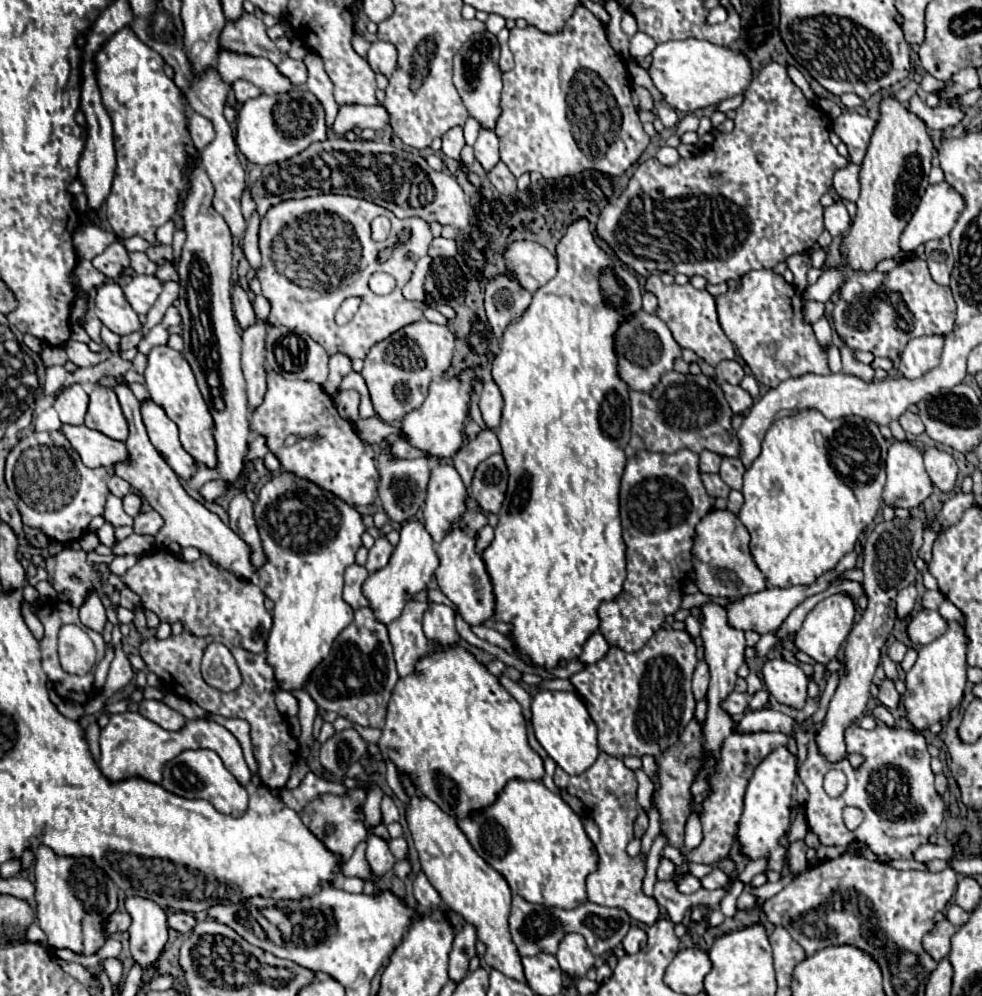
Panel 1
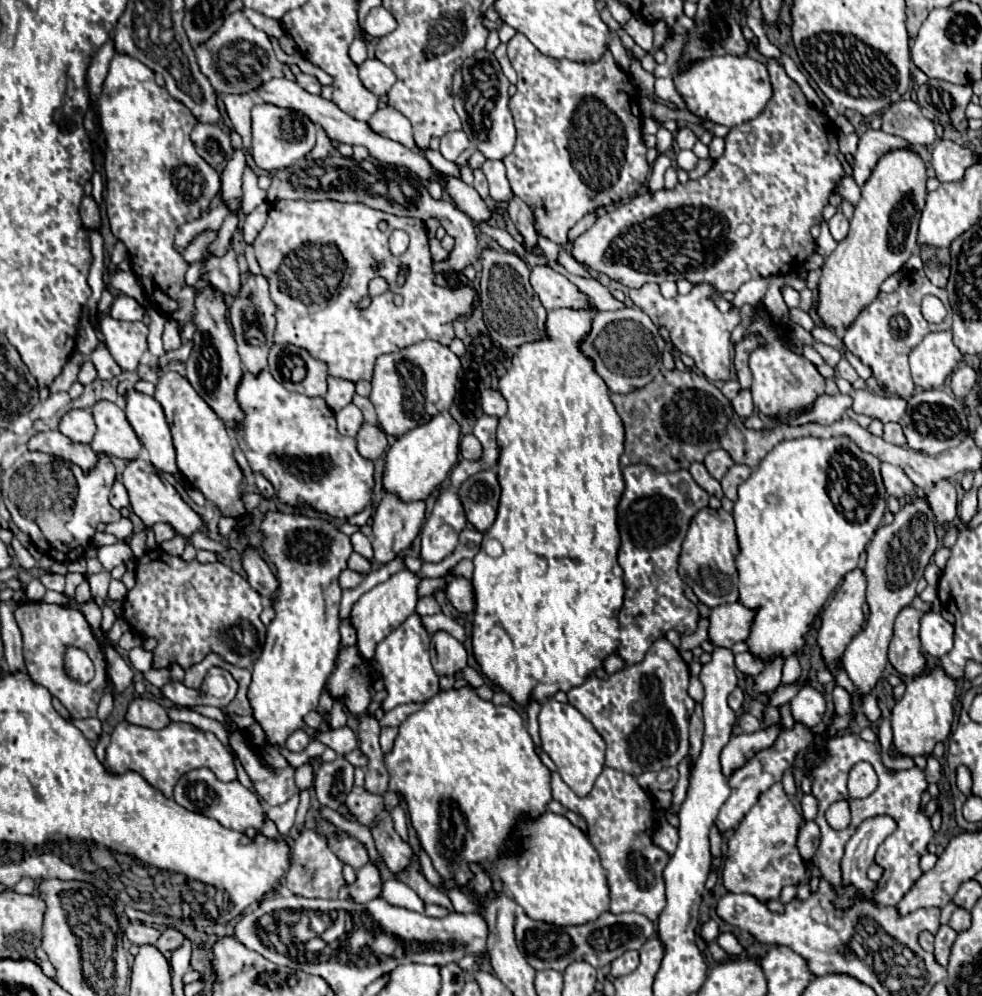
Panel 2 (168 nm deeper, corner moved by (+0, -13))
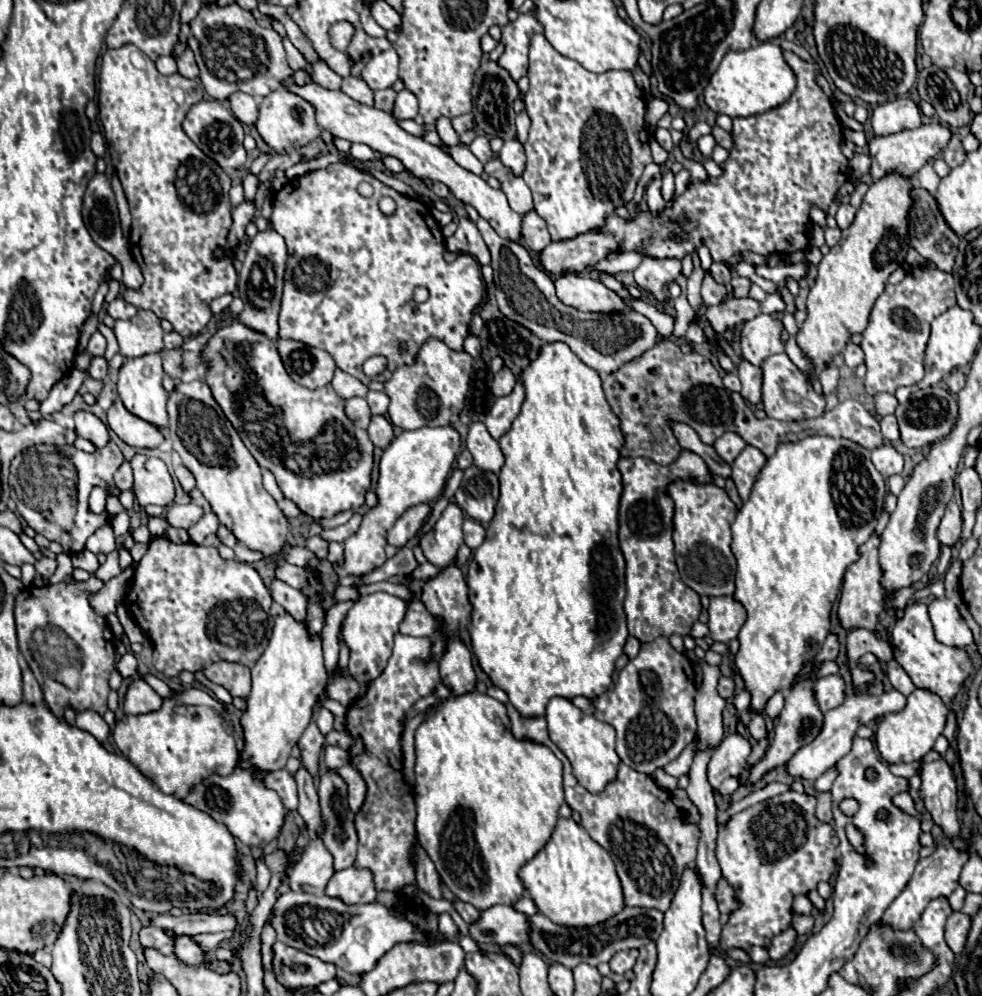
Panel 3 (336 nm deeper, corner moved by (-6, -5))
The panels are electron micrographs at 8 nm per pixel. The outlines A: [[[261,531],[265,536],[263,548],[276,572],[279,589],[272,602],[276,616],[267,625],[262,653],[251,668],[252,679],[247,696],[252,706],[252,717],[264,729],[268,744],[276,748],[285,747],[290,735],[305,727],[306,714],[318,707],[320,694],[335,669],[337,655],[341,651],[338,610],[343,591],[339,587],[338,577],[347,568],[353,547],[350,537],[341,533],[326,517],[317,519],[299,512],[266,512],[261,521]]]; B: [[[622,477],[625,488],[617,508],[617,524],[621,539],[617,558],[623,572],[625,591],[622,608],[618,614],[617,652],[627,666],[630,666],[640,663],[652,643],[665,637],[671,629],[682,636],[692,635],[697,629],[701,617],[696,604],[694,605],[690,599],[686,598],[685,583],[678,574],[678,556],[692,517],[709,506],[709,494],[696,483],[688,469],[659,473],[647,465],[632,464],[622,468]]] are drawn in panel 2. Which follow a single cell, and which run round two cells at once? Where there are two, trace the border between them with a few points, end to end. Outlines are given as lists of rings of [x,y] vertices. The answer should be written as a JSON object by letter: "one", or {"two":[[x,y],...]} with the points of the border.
{"A":"one","B":"one"}

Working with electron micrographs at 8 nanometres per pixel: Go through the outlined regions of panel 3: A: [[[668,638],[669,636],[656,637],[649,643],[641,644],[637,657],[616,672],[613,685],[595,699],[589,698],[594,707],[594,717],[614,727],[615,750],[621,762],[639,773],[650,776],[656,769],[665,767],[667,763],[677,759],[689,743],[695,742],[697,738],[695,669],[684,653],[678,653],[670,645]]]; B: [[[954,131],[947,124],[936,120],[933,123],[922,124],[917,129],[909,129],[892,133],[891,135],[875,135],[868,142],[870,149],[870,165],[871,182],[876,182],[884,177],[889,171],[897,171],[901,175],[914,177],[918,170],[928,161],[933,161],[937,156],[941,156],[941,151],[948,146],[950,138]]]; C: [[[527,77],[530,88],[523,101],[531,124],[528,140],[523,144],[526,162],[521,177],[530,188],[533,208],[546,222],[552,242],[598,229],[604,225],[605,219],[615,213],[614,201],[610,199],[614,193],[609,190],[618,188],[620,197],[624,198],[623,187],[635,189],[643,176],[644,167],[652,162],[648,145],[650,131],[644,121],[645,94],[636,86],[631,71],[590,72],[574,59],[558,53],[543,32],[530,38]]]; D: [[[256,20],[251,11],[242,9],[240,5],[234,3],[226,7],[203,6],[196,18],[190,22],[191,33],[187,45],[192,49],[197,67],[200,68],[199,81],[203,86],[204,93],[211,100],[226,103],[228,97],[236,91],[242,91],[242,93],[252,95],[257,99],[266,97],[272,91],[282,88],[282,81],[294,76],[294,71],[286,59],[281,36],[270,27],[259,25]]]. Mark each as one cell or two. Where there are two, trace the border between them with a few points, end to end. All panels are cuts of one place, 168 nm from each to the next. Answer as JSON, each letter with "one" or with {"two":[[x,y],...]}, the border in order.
{"A":"one","B":"one","C":"one","D":"one"}

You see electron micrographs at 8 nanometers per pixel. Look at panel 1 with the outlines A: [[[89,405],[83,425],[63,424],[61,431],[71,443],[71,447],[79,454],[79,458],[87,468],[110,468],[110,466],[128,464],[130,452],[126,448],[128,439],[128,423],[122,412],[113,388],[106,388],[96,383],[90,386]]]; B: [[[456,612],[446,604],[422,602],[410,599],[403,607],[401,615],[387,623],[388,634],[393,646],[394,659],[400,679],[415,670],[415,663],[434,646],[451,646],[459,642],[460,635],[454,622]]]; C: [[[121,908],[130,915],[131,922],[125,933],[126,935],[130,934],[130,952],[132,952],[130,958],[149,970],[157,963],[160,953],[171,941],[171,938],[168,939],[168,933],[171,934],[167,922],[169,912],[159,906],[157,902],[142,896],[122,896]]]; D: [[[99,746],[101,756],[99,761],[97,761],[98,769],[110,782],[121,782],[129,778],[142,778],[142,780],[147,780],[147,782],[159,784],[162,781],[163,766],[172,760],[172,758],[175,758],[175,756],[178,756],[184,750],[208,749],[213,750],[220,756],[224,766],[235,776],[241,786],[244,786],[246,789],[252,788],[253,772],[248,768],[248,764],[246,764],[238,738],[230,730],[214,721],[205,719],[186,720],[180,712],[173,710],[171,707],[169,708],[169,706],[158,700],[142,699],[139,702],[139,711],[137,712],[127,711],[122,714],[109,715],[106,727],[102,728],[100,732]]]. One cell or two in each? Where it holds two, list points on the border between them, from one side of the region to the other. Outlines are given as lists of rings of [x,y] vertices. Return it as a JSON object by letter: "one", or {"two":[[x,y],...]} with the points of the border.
{"A":{"two":[[83,425],[104,433],[124,442]]},"B":{"two":[[429,604],[422,615],[422,631],[432,645]]},"C":"one","D":{"two":[[138,713],[171,731],[180,729],[189,721]]}}

